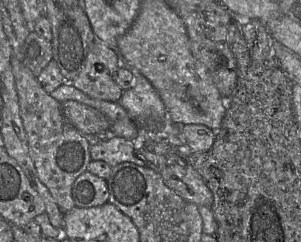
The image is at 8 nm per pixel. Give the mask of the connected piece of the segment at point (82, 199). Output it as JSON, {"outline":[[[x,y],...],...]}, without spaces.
{"outline":[[[87,171],[75,179],[71,193],[75,206],[81,208],[101,206],[109,200],[107,180]]]}

